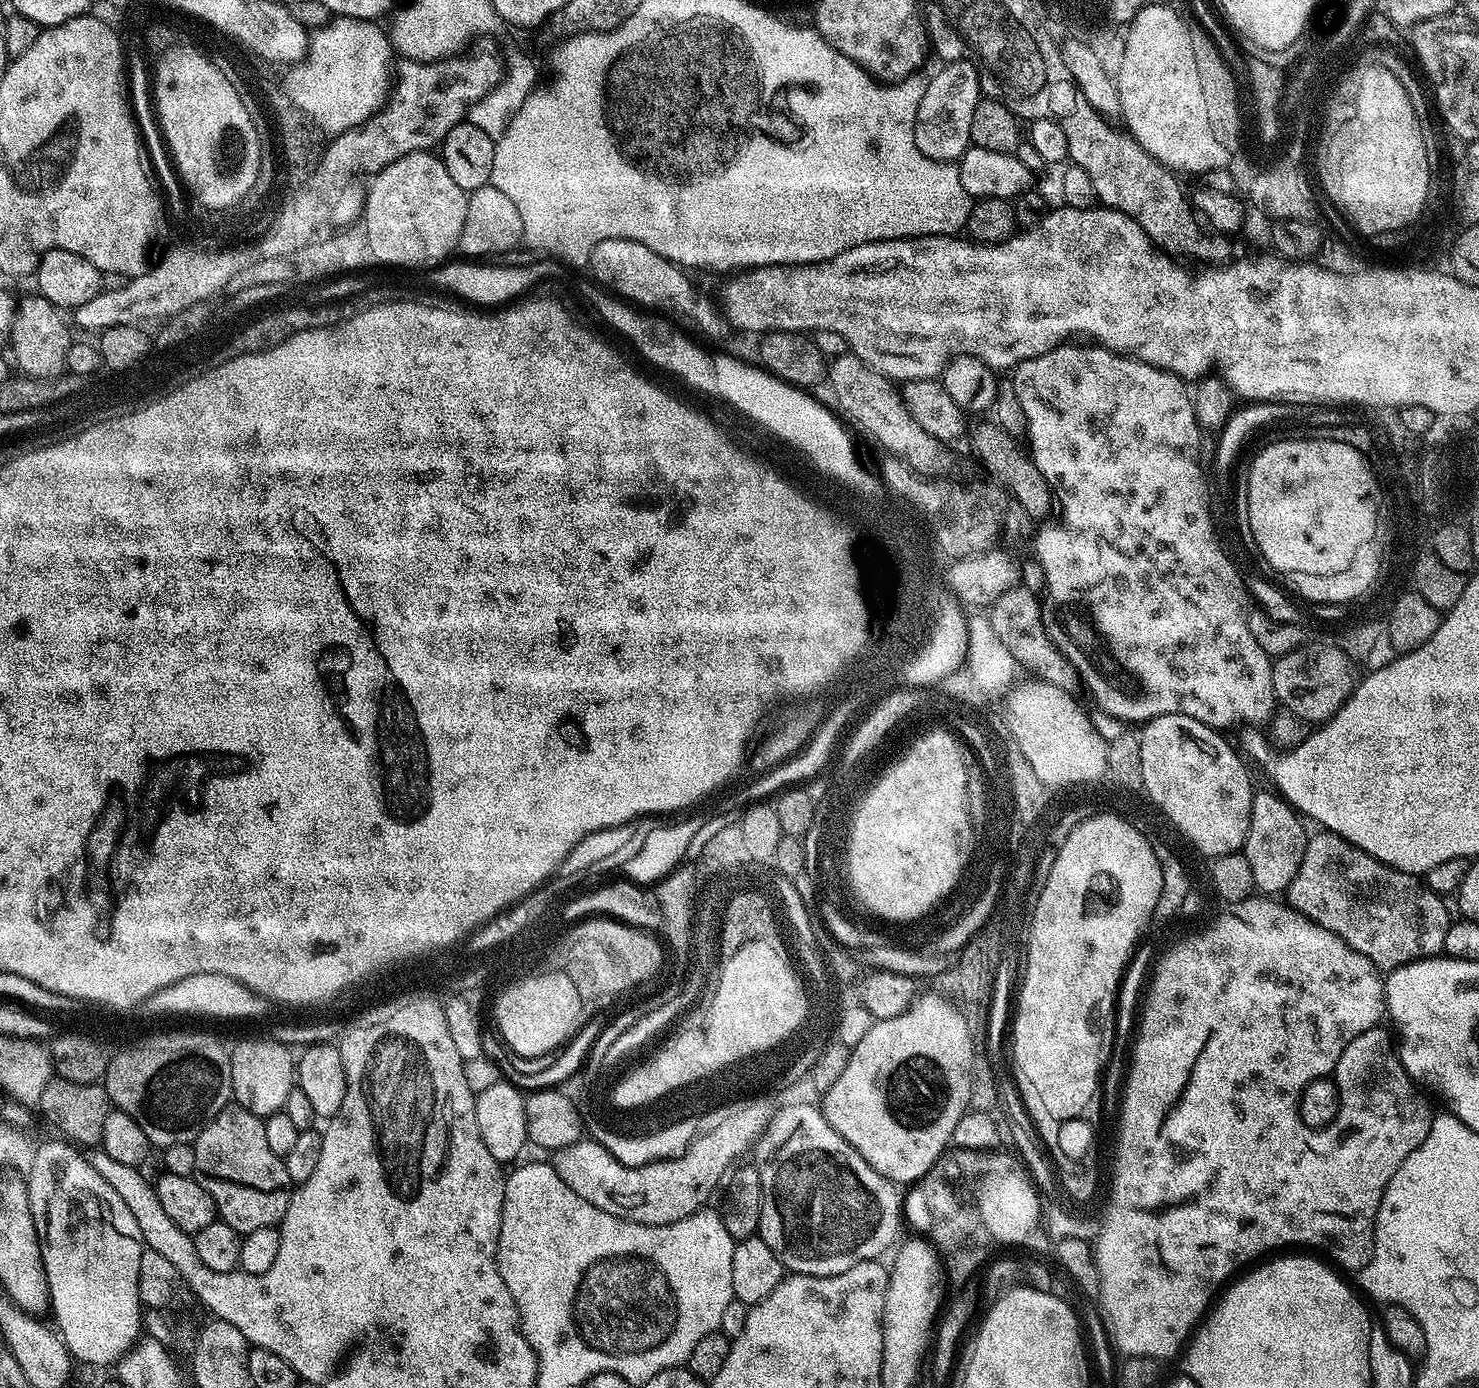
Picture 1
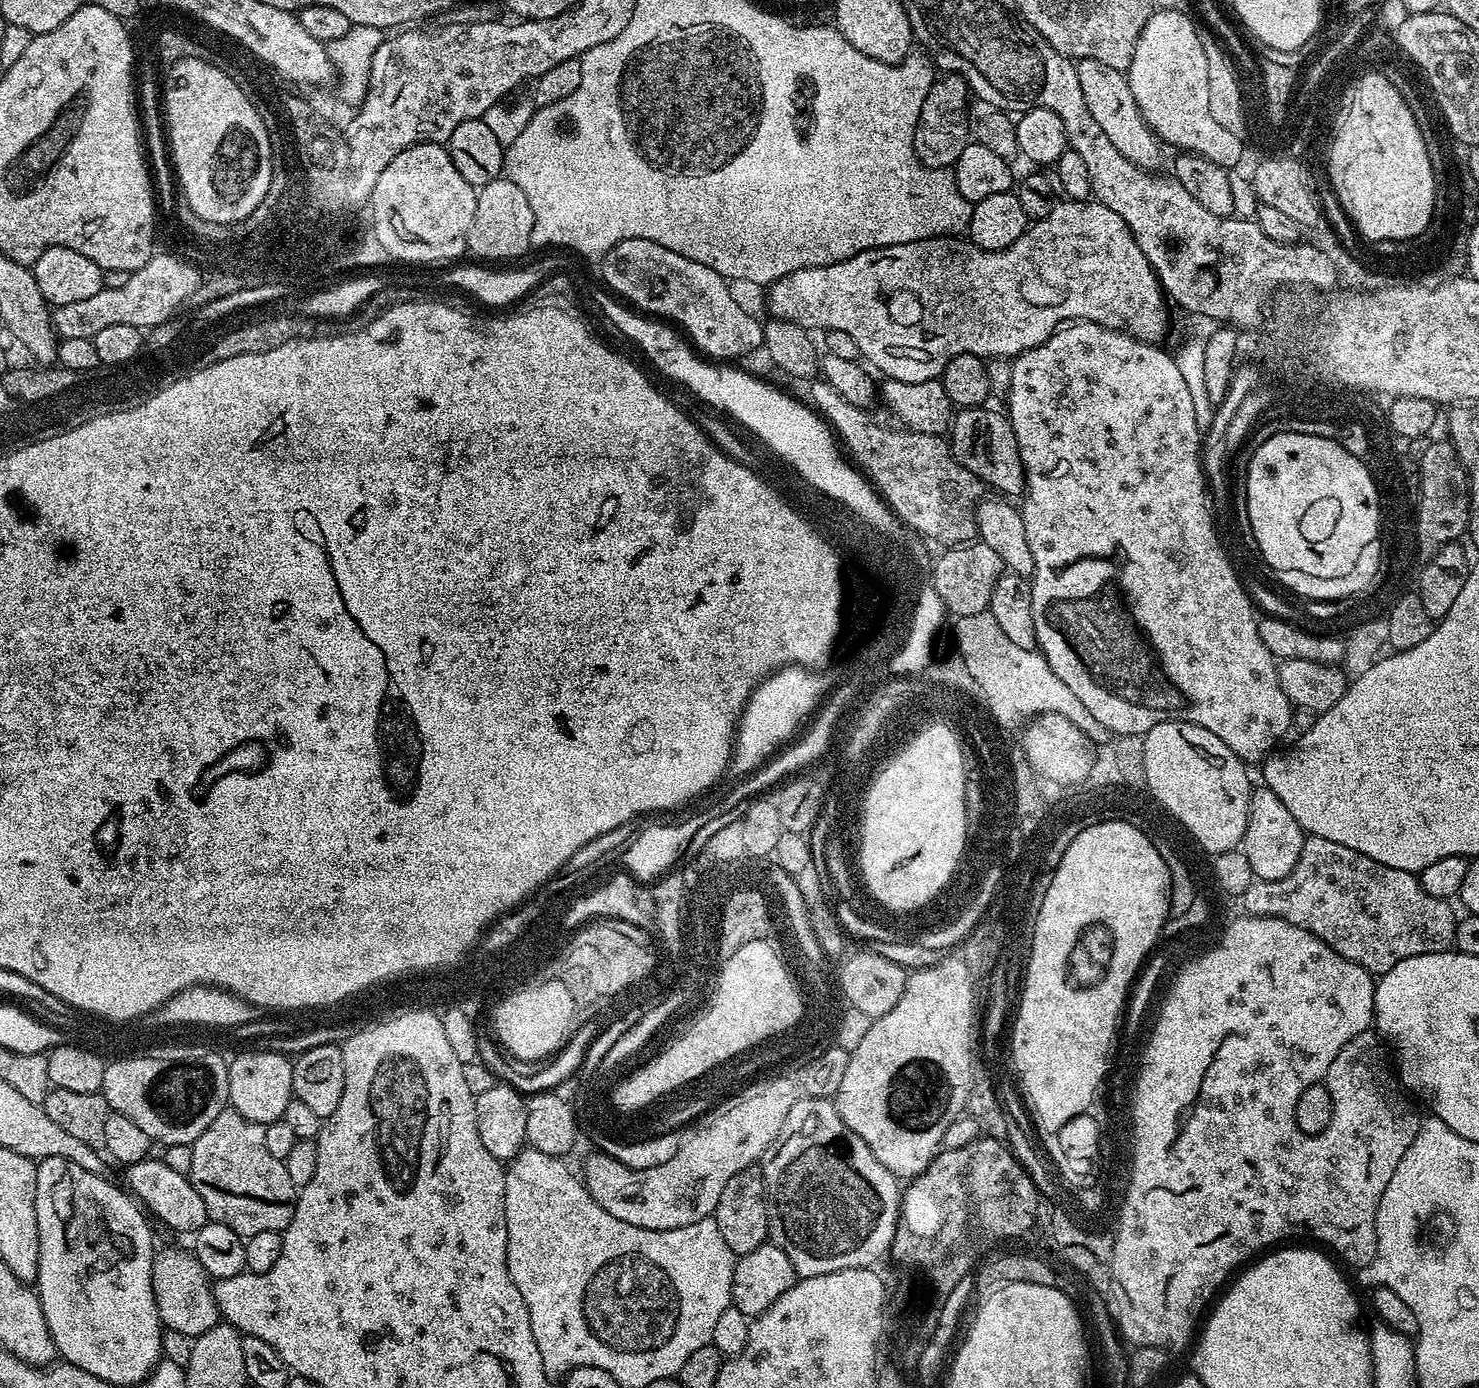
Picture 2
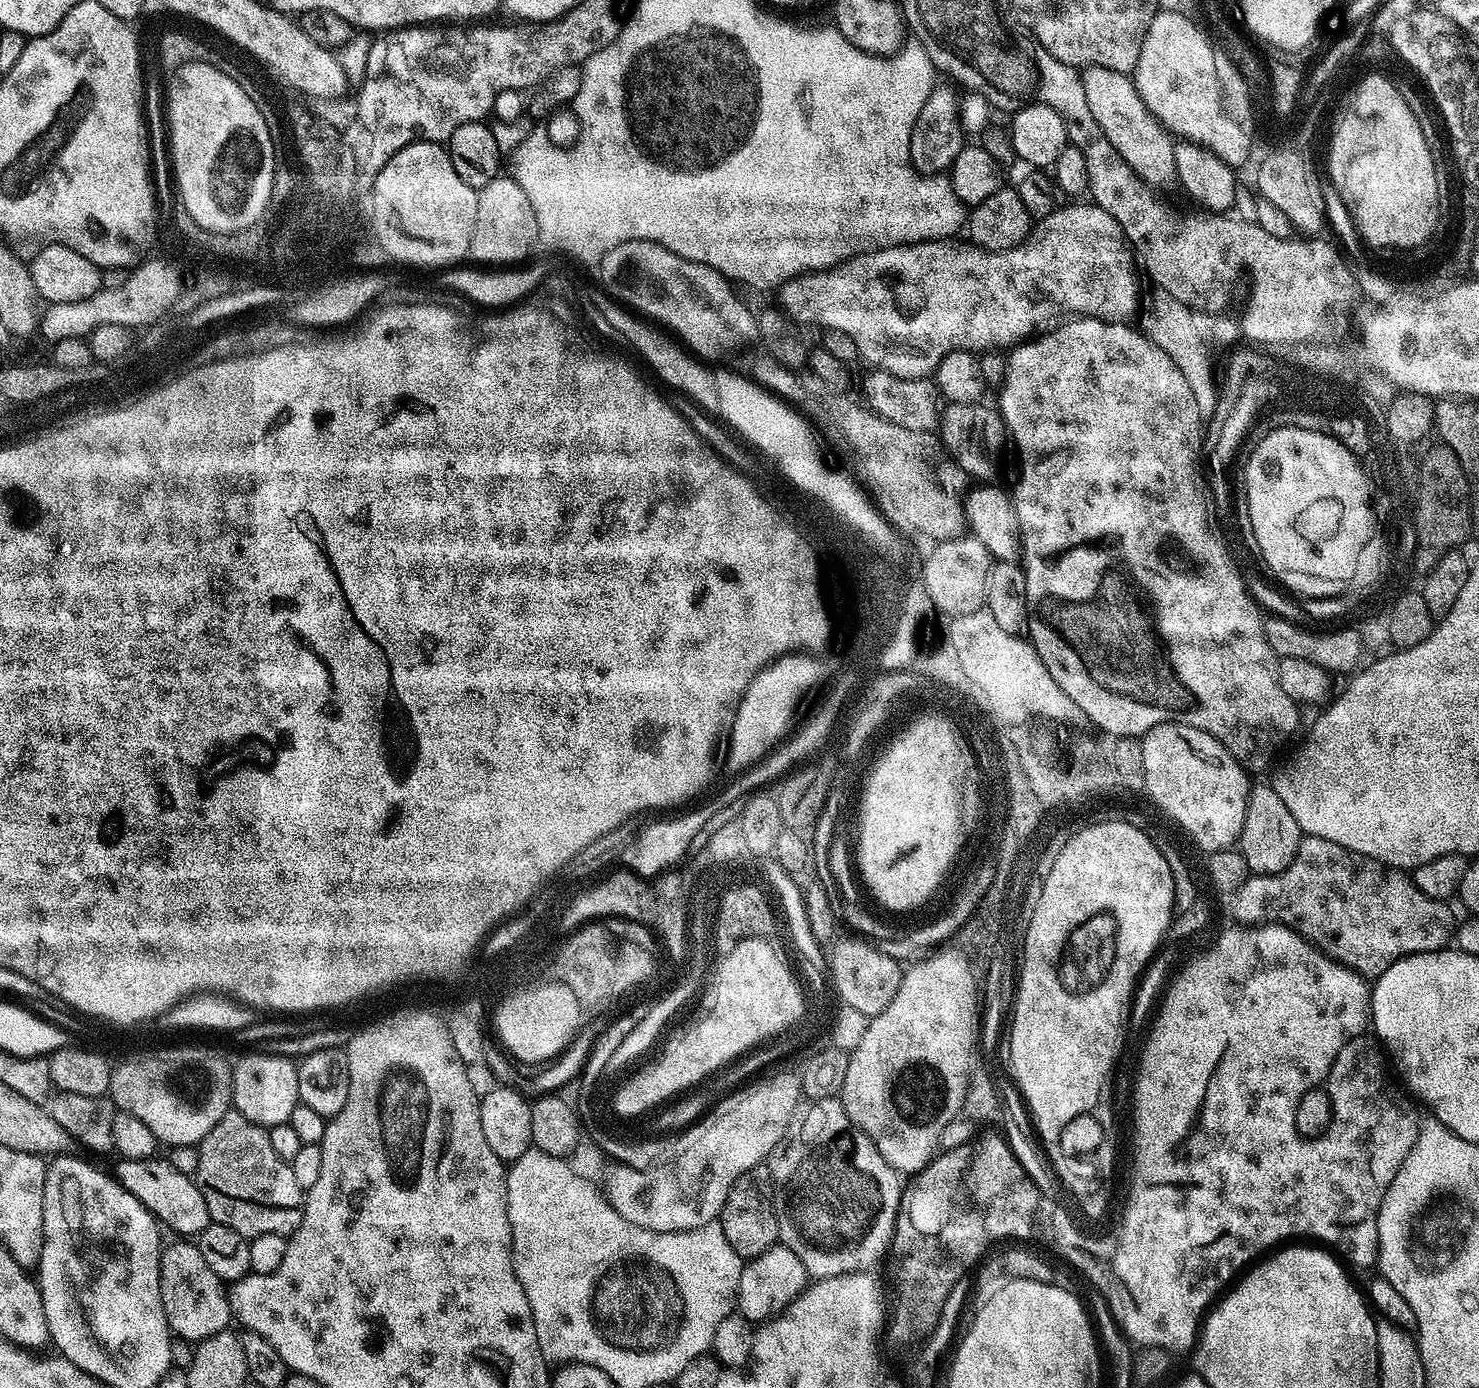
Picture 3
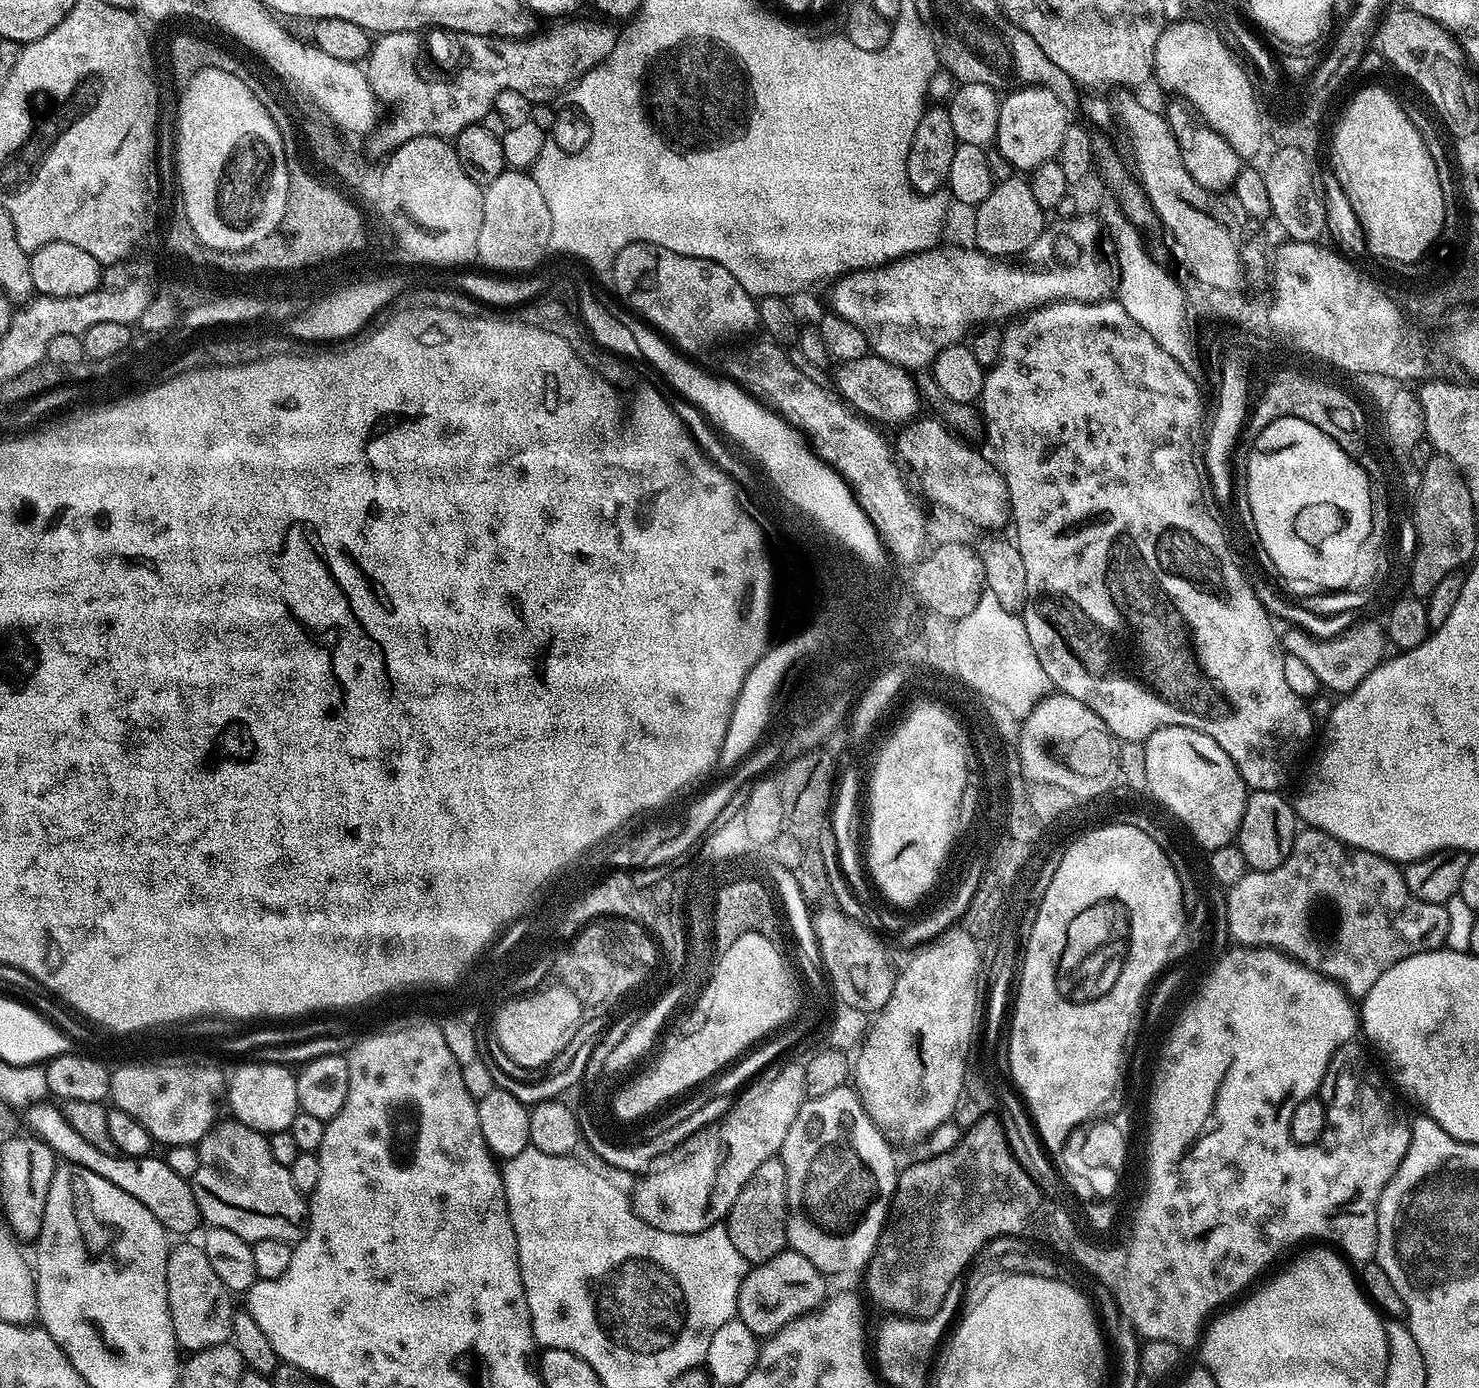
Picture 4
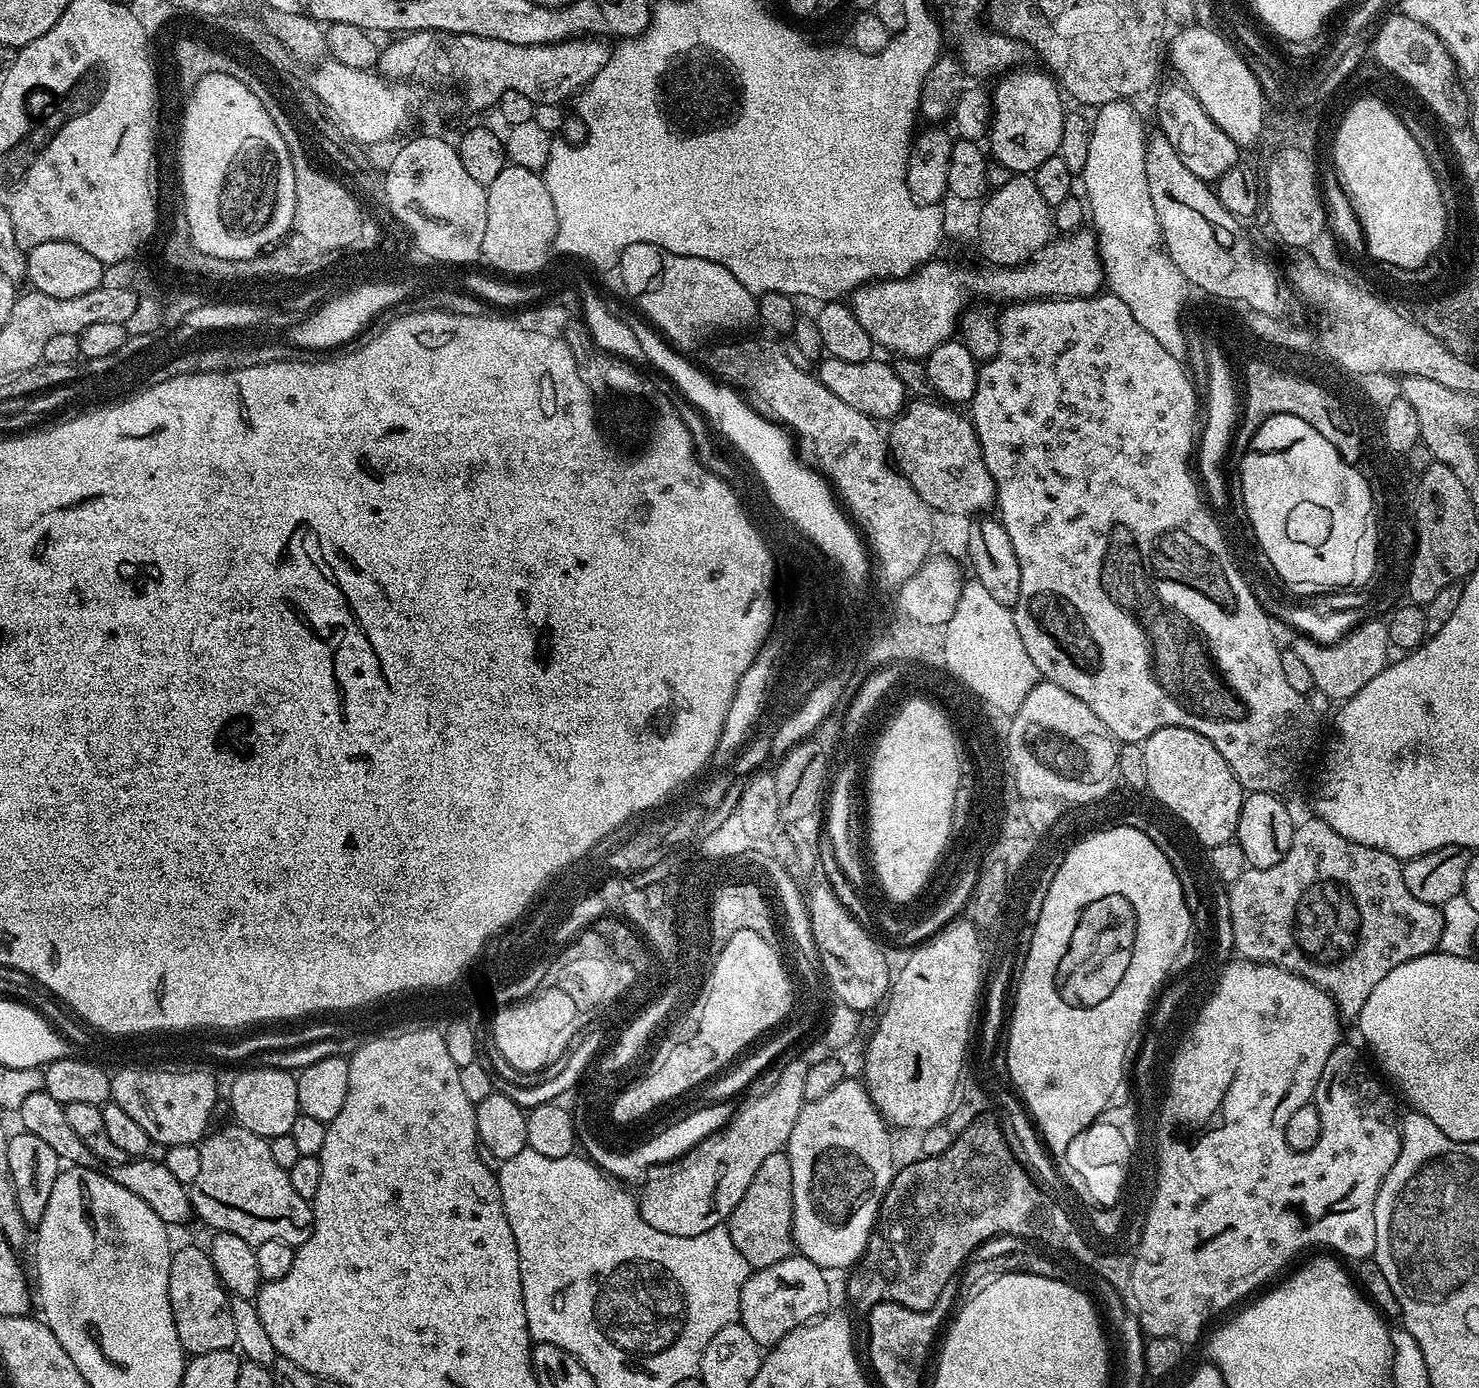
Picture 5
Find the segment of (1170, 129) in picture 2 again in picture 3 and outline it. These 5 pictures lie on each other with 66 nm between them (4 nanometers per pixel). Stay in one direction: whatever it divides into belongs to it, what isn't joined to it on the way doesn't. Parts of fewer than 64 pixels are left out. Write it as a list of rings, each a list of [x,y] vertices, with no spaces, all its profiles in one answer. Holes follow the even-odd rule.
[[[1160,10],[1157,11],[1154,22],[1150,22],[1150,30],[1146,30],[1142,54],[1134,73],[1137,94],[1173,137],[1185,138],[1209,148],[1216,155],[1225,155],[1226,139],[1232,139],[1234,142],[1239,136],[1236,124],[1232,124],[1232,120],[1228,120],[1228,116],[1220,112],[1220,100],[1216,100],[1216,72],[1212,72],[1212,52],[1208,52],[1208,45],[1213,41],[1208,32],[1207,35],[1190,17],[1184,15],[1183,11]]]

